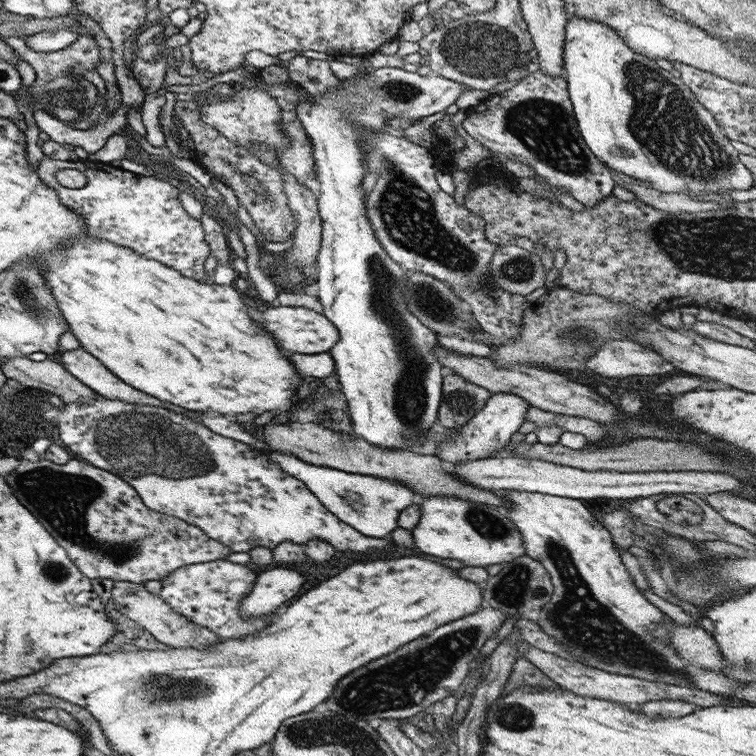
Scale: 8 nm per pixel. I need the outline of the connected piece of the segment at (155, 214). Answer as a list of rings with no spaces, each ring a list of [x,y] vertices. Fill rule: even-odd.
[[[48,156],[39,162],[37,168],[40,180],[58,192],[60,202],[78,214],[86,224],[90,238],[108,240],[112,244],[132,248],[136,254],[148,260],[158,260],[179,273],[205,283],[208,275],[204,262],[210,246],[204,238],[202,223],[182,208],[178,200],[177,184],[156,177],[142,176],[100,161],[77,160],[73,162],[56,160]],[[60,169],[76,169],[84,173],[87,183],[82,188],[64,188],[54,173]]]

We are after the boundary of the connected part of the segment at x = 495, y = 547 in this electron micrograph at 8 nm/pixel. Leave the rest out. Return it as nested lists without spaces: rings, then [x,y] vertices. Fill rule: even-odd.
[[[430,496],[418,499],[422,516],[411,530],[416,548],[438,558],[458,560],[464,566],[485,568],[492,564],[506,564],[526,555],[524,539],[508,510],[494,504],[480,504],[454,496]]]

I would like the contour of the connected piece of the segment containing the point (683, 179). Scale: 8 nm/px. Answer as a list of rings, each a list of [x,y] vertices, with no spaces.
[[[572,16],[569,17],[565,26],[564,46],[564,76],[580,136],[585,140],[588,148],[610,170],[615,170],[618,174],[626,174],[626,176],[636,178],[636,180],[642,180],[648,188],[654,188],[654,190],[658,190],[662,194],[674,194],[676,192],[676,194],[686,194],[692,200],[704,200],[704,202],[710,202],[710,200],[716,199],[717,197],[722,199],[725,194],[730,194],[730,190],[750,190],[750,188],[755,186],[754,175],[738,157],[740,153],[732,146],[730,139],[722,133],[722,129],[718,126],[718,123],[714,120],[711,113],[705,110],[700,105],[700,102],[696,100],[692,91],[679,78],[672,75],[670,71],[660,68],[654,59],[630,50],[630,47],[626,46],[626,42],[616,34],[616,30],[608,28],[606,24],[594,22],[594,20],[586,20],[586,18],[580,18],[580,16]]]

